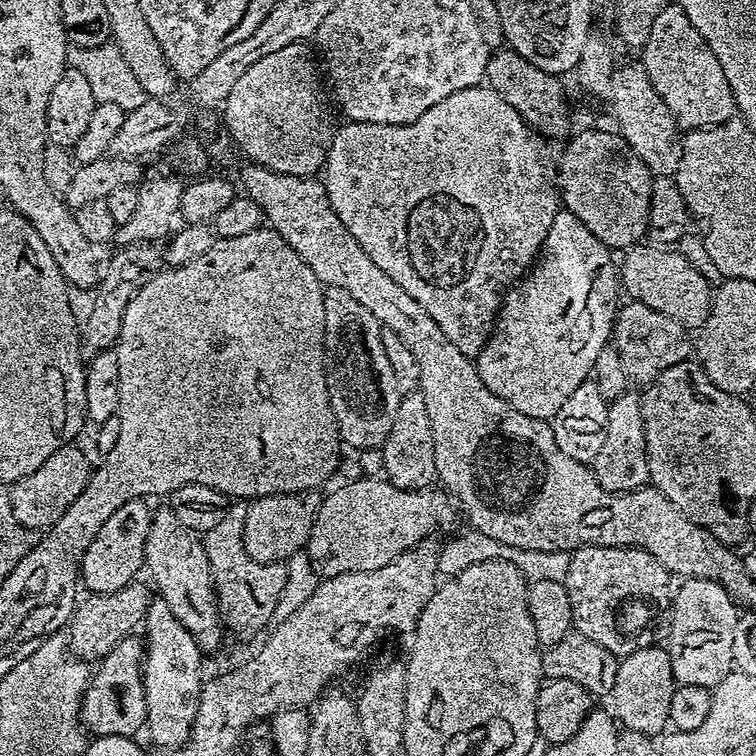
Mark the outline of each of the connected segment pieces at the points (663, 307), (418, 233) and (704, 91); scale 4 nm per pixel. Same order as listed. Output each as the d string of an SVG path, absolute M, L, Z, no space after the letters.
M639 244L625 253L625 260L620 264L620 284L629 295L633 303L640 303L662 314L668 319L676 321L685 330L693 332L706 325L712 308L713 289L710 288L707 278L678 250L660 249L649 244Z
M487 86L467 88L458 94L450 94L450 98L426 110L426 114L419 116L412 124L344 122L333 134L333 144L324 164L322 179L324 189L328 191L330 206L334 206L334 214L338 214L342 226L346 226L346 230L350 230L354 238L358 238L358 246L362 246L362 250L370 254L374 266L378 266L378 270L384 271L385 274L390 274L390 278L394 278L394 282L398 282L398 286L402 286L402 290L406 290L406 294L410 294L410 298L414 298L414 302L422 306L425 314L438 324L442 334L446 334L446 338L450 338L450 342L454 342L454 346L458 346L458 350L462 350L462 354L467 356L476 358L483 351L500 315L500 295L516 283L517 287L525 279L526 273L536 263L540 249L544 247L546 234L550 234L550 226L554 223L556 213L561 211L558 172L554 167L553 157L552 160L548 157L548 148L543 143L547 144L529 128L528 123L518 114L518 110L514 110L514 106L510 106Z
M670 2L662 14L654 18L654 27L650 29L650 38L646 38L642 56L647 83L662 98L681 129L715 128L733 119L736 100L730 82L726 82L726 74L722 74L722 65L714 50L710 50L706 38L694 30L694 22L686 18L682 6Z

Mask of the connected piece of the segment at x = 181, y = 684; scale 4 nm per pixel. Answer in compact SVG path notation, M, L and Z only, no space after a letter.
M163 602L149 603L147 605L146 633L146 651L144 654L144 663L142 671L144 673L144 682L149 697L156 698L156 695L164 688L164 708L168 712L176 712L184 704L185 721L191 722L196 717L195 695L188 696L188 688L199 689L202 684L202 677L196 671L200 668L200 659L202 653L200 647L196 645L195 638L189 634L186 629L174 618L171 612Z

